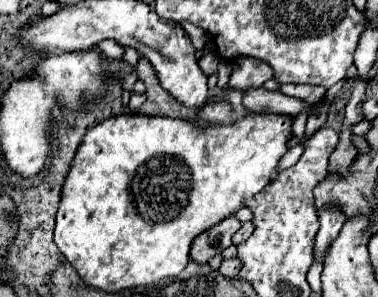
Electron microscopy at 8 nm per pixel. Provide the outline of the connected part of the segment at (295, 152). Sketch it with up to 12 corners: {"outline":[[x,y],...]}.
{"outline":[[299,143],[279,161],[277,172],[295,165],[304,152]]}

